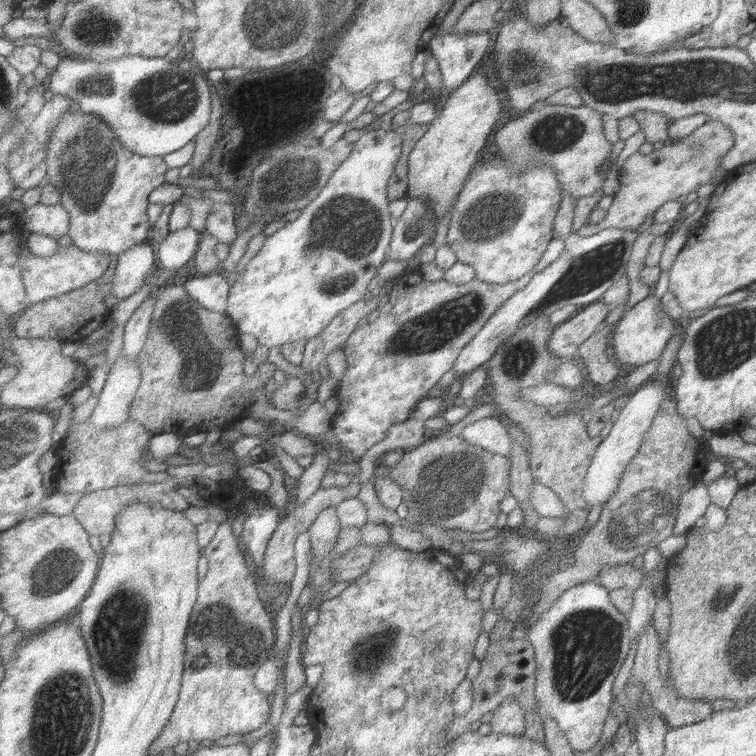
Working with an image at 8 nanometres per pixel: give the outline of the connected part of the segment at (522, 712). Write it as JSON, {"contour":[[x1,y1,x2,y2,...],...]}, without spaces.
{"contour":[[509,698,493,712,493,734,523,736,527,734,527,710,517,698]]}

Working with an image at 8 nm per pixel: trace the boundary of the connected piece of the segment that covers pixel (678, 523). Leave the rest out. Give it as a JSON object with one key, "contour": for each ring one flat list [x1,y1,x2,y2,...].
{"contour":[[697,480,695,486,685,490,679,498,679,512,673,526,673,536,687,536,687,532,693,530,693,524,697,518,705,516,705,510,709,508,711,498,707,484]]}

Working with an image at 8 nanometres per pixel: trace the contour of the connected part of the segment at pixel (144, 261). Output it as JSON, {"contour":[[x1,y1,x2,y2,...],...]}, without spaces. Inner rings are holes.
{"contour":[[147,242,135,246,135,248,127,250,123,256,119,256,117,272,113,276,111,296,115,296,119,302,123,302,125,298,139,292,149,282,149,274,157,268,155,260,157,260,157,254,155,254,153,246,149,246]]}

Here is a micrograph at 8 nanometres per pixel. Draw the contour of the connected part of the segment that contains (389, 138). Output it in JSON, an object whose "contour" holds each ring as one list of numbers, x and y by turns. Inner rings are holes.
{"contour":[[383,128,383,130,373,130,369,134,365,134,351,158,335,172,335,176,331,178,329,186,319,194,319,198,303,210,303,214,295,220,295,222,289,222,285,228,279,228,273,236,269,236,261,248,261,252,245,266,245,272,241,276,237,276,237,282,233,284,233,290,231,290,231,302,229,302,229,316,233,318,235,326,239,328,241,334,251,334,253,338,257,338,257,342,261,346,267,346,267,348,275,348,275,346,281,346,281,344,297,344,299,340,309,340,309,338,317,338,343,310,351,308,353,304,361,302,361,300,367,300,369,296,369,284,373,282,373,278,377,276,377,270,381,268,383,262,389,260,389,252,391,252,391,242,393,242,393,236,395,236,395,228,397,228,397,222,395,218,391,218,391,210,389,210,389,182,391,178,395,176,395,170,397,170,397,164,403,156,403,138,399,136,399,132,393,132,391,128]]}

